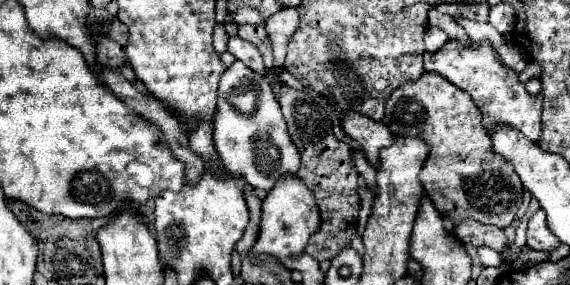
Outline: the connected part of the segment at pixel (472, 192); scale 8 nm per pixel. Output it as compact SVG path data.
M424 72L416 82L406 82L400 88L396 88L388 100L386 100L386 110L384 110L384 120L382 120L396 136L410 136L410 138L420 138L428 144L430 154L422 166L420 172L420 182L434 202L434 206L452 218L454 224L458 224L464 218L474 218L482 224L492 224L498 228L506 228L514 216L516 210L522 202L522 184L516 172L504 164L504 158L496 156L490 150L490 140L488 134L482 126L482 116L472 98L466 92L460 92L454 84L450 84L446 78L442 78L436 72Z

